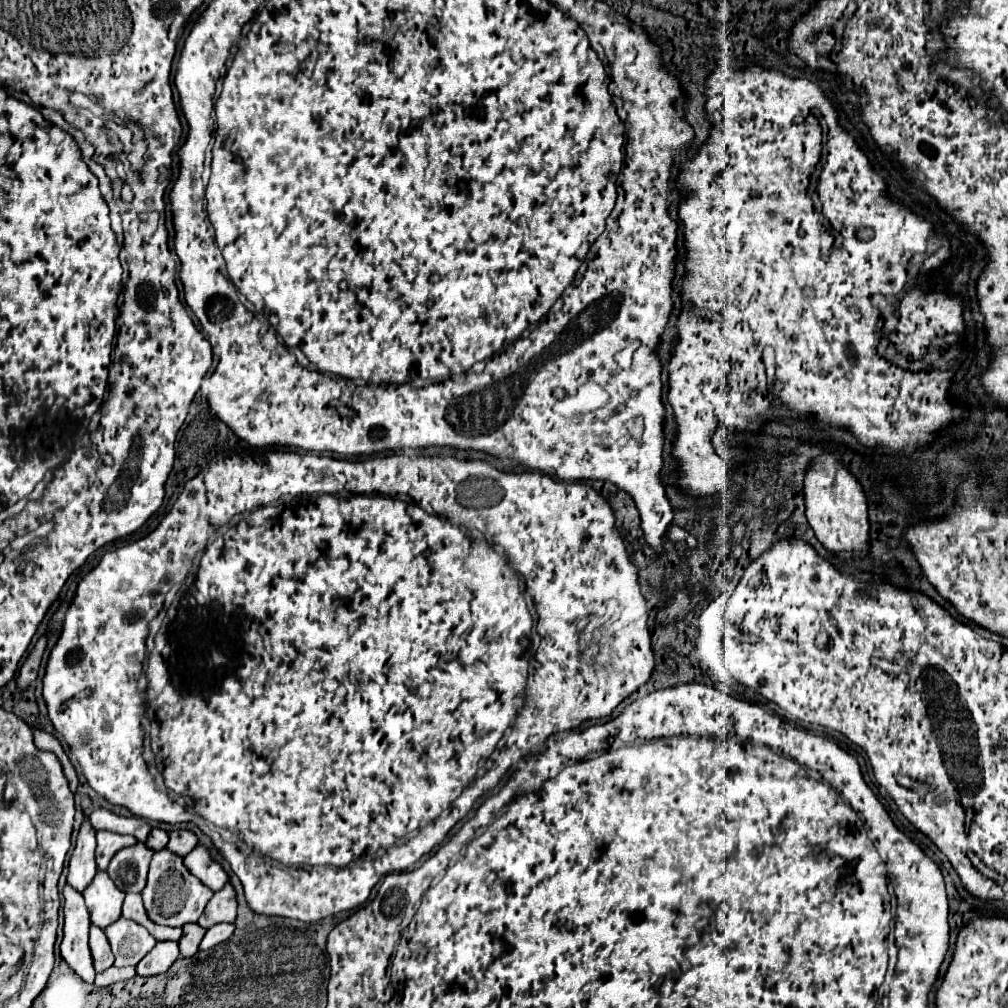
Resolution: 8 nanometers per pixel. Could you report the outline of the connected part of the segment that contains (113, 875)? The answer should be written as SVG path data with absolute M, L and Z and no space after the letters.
M143 842L131 848L123 848L113 856L107 868L107 874L119 890L141 892L147 882L147 870L149 870L151 856L153 852Z

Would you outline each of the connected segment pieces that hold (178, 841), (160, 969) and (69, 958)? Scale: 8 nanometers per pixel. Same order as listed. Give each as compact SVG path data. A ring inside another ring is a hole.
M175 830L169 834L169 844L167 850L173 850L173 854L187 856L197 844L197 836L189 830Z
M157 942L155 948L135 966L137 976L157 976L171 968L171 964L179 958L177 942Z
M65 886L65 926L63 926L63 942L61 956L67 966L87 984L93 984L95 970L91 966L91 950L89 950L89 910L83 902L83 896L75 892L71 886Z

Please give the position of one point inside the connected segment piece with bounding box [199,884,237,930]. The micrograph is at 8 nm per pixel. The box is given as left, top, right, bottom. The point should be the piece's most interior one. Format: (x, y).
(222, 907)

